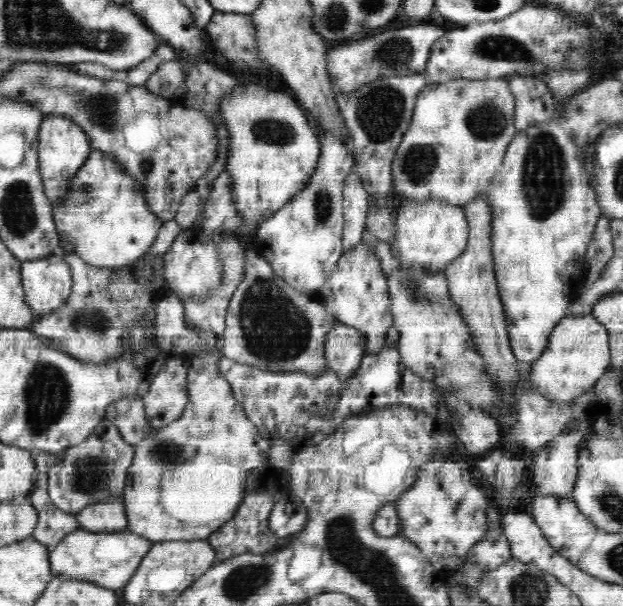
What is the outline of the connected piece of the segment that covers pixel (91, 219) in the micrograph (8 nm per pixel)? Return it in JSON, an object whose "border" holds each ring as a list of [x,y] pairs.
{"border":[[[92,150],[85,165],[79,168],[75,178],[69,184],[69,194],[55,206],[51,205],[56,230],[61,241],[69,241],[75,246],[74,256],[79,256],[84,262],[95,267],[123,268],[131,266],[153,246],[163,223],[151,213],[143,199],[141,183],[127,175],[117,161],[109,153]]]}

